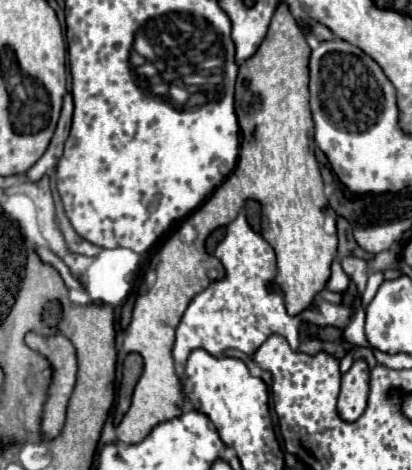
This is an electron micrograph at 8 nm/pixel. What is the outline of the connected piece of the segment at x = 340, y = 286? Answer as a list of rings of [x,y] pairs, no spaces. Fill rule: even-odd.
[[[335,261],[335,263],[331,265],[331,277],[329,277],[329,281],[327,281],[327,289],[337,291],[337,293],[343,293],[343,291],[347,289],[347,285],[349,285],[349,277],[343,273],[341,265]]]

